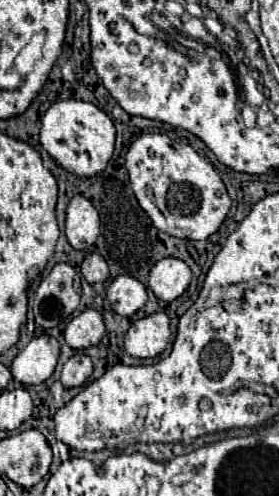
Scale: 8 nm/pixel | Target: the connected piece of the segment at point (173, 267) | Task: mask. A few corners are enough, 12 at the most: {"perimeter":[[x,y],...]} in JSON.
{"perimeter":[[161,258],[149,286],[163,302],[179,298],[191,282],[179,258]]}

